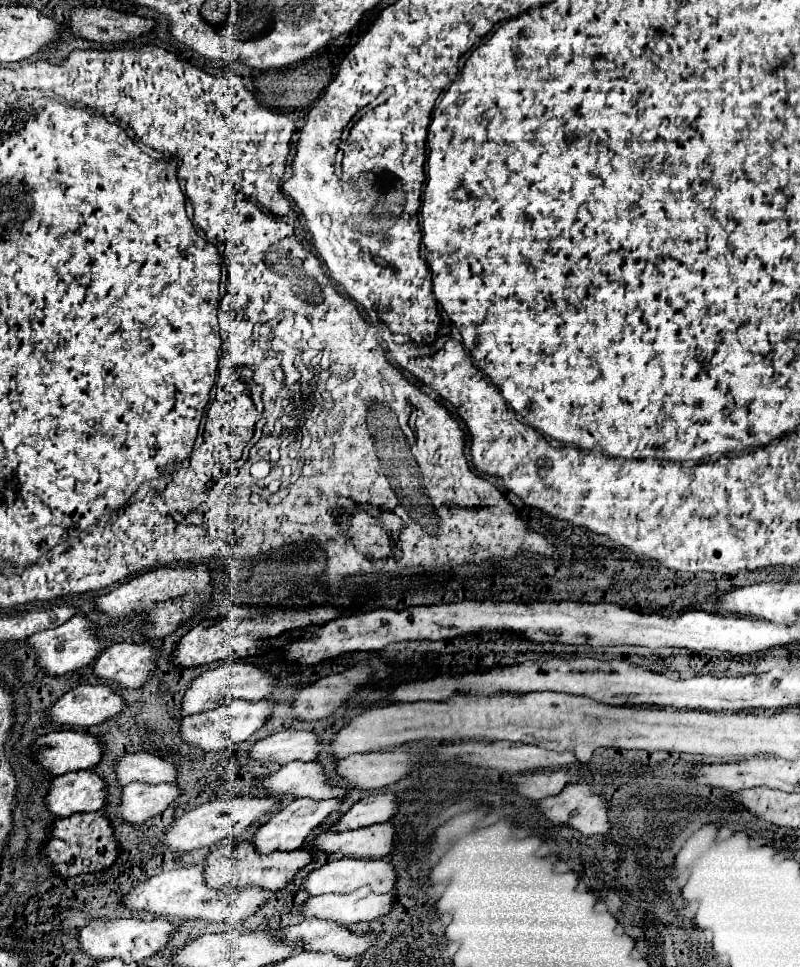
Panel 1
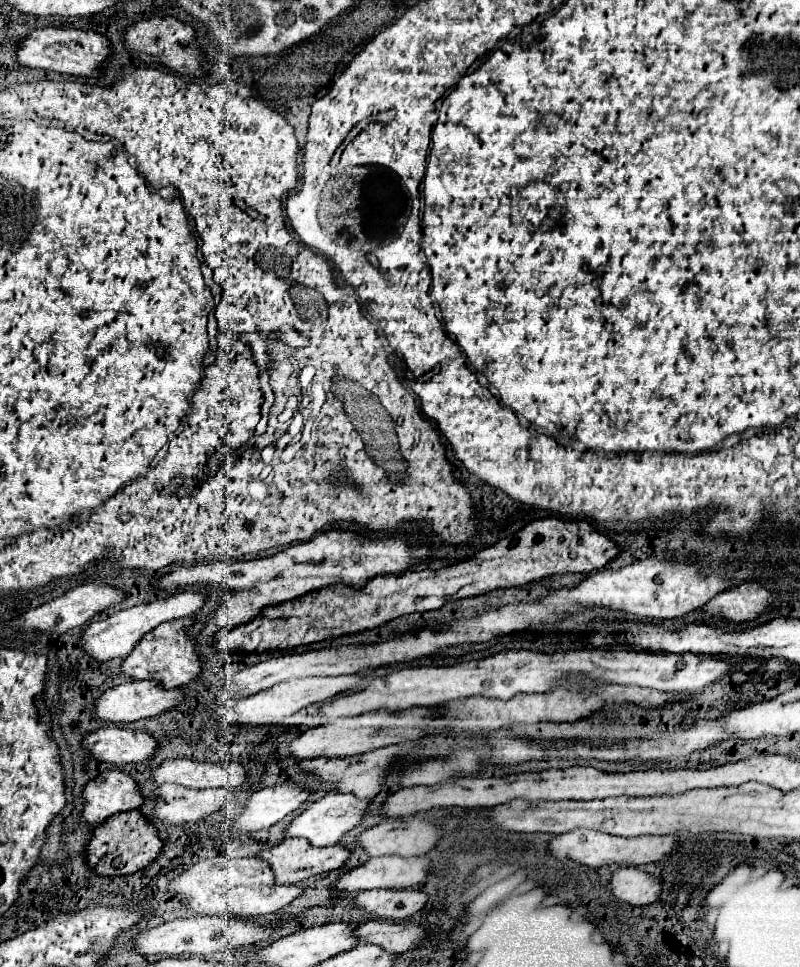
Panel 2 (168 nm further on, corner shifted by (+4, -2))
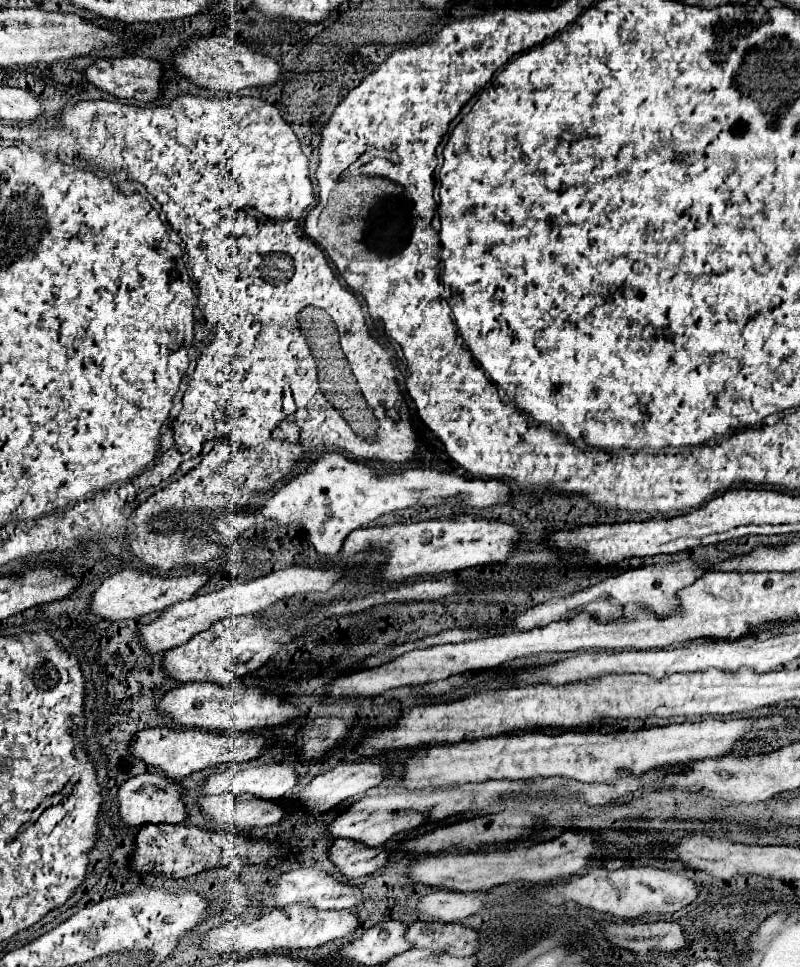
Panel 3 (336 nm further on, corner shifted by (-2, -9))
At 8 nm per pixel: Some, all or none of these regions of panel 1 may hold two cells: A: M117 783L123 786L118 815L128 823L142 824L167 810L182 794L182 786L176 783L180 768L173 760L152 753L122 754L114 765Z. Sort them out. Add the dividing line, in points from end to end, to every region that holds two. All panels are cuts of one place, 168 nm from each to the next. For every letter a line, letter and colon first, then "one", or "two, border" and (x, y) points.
A: two, border (175, 782), (150, 783), (134, 781), (128, 782), (123, 786)

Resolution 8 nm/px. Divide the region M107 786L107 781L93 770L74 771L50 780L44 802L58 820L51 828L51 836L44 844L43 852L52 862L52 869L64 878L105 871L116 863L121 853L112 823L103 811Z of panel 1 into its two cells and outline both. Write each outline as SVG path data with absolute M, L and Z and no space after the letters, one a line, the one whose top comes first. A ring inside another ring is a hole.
M82 770L54 776L44 798L50 813L58 818L76 813L104 810L108 783L93 770Z
M103 810L58 818L43 848L44 854L52 862L52 869L66 878L105 871L113 866L121 853L121 846L109 820Z

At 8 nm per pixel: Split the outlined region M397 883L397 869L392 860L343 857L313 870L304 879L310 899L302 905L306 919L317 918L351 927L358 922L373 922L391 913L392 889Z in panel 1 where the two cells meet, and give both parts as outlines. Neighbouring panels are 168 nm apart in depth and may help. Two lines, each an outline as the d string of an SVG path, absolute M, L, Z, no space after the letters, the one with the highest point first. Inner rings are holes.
M343 857L331 861L319 869L313 870L304 879L304 886L309 896L325 895L326 893L348 894L357 888L368 886L374 892L384 894L392 892L397 883L397 869L392 860L378 859L357 859Z
M363 886L348 894L326 893L310 896L302 905L306 919L317 918L351 927L358 922L373 922L391 913L392 892L379 894Z

